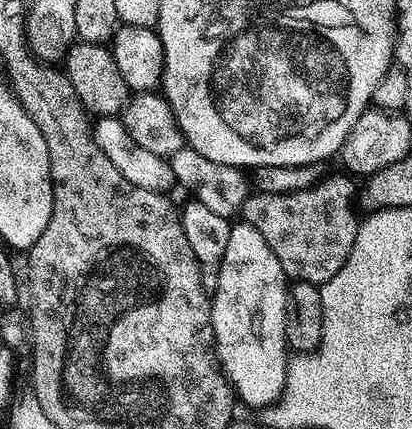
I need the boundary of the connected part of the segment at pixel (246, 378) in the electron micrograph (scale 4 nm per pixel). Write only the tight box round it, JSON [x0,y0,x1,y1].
[211,219,290,407]

